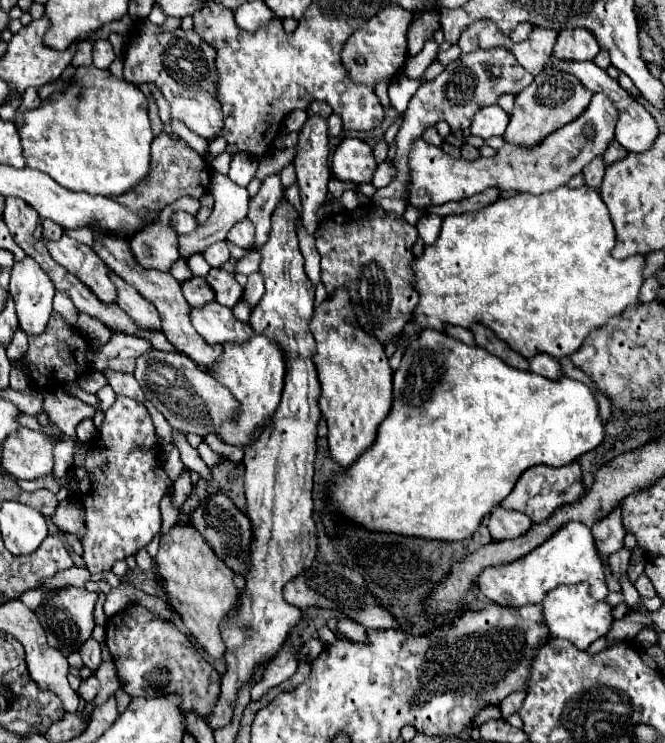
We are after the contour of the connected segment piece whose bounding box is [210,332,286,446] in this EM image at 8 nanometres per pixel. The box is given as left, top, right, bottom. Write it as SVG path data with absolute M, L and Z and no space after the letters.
M252 332L252 336L246 342L224 344L224 356L220 356L220 364L216 364L216 368L210 370L210 374L230 392L234 392L240 404L244 404L244 416L240 416L236 424L224 422L224 428L220 428L218 432L220 440L232 446L248 444L252 440L254 428L258 428L264 422L264 418L272 416L278 408L284 386L284 374L286 374L284 350L270 336Z

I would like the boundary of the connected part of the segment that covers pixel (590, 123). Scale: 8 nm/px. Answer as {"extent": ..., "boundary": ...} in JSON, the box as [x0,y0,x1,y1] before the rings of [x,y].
{"extent":[410,92,618,208],"boundary":[[[598,92],[592,96],[588,110],[562,126],[560,130],[546,136],[540,144],[526,148],[516,144],[504,144],[492,158],[452,158],[442,148],[428,144],[426,140],[416,140],[416,148],[410,160],[410,204],[424,208],[430,204],[444,204],[450,200],[464,200],[488,188],[498,188],[500,192],[530,192],[542,194],[566,184],[574,174],[596,156],[604,154],[606,146],[614,140],[614,128],[618,122],[616,106],[610,96]]]}

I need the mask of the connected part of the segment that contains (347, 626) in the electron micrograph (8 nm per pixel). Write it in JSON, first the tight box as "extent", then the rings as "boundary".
{"extent":[338,620,368,642],"boundary":[[[340,620],[338,622],[338,630],[344,636],[348,636],[350,640],[354,640],[354,642],[366,642],[368,640],[366,638],[366,628],[362,624],[354,622],[354,620]]]}

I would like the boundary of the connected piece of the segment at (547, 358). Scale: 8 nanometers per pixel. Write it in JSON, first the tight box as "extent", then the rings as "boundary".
{"extent":[528,354,562,378],"boundary":[[[538,354],[538,356],[528,358],[528,366],[530,366],[532,372],[542,374],[546,378],[560,378],[562,376],[560,366],[558,366],[558,360],[552,358],[550,354]]]}

